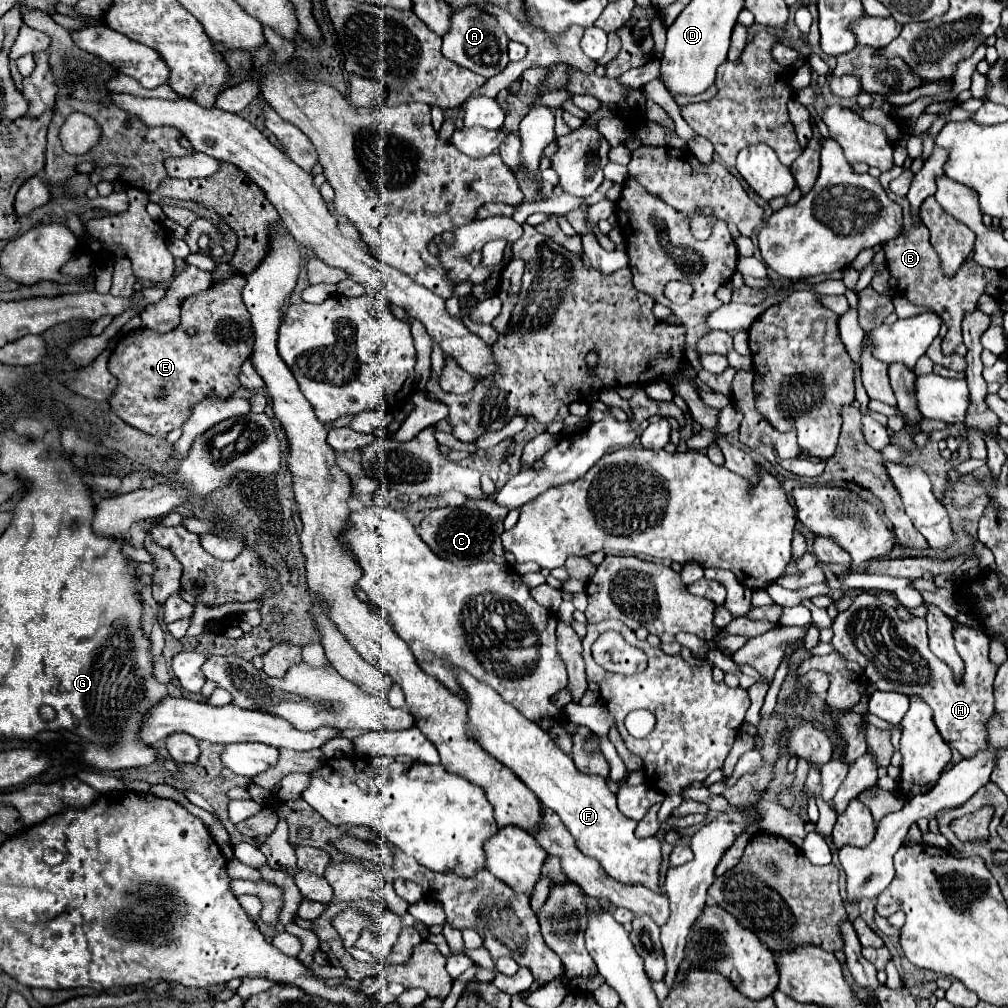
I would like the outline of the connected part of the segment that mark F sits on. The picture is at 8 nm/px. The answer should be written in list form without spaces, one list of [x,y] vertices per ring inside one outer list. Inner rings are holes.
[[[461,671],[457,679],[467,693],[469,729],[473,729],[479,743],[495,759],[513,769],[513,773],[537,795],[537,799],[561,817],[563,825],[577,839],[579,849],[599,859],[613,879],[643,885],[653,893],[663,893],[659,885],[659,869],[663,861],[661,841],[657,837],[635,837],[637,821],[625,817],[617,809],[615,793],[609,791],[605,779],[579,773],[571,755],[563,753],[537,723],[523,717],[513,705],[505,703],[489,685],[473,679],[465,671]]]

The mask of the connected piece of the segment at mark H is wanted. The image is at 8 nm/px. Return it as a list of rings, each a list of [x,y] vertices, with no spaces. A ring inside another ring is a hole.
[[[859,595],[853,605],[833,621],[833,631],[835,637],[831,643],[837,653],[847,661],[857,661],[877,689],[923,697],[933,709],[933,723],[941,737],[963,757],[973,757],[987,747],[985,721],[989,721],[993,713],[993,679],[997,665],[989,661],[989,639],[983,633],[953,623],[955,649],[965,663],[963,675],[957,679],[953,669],[931,653],[925,619],[903,621],[893,607],[883,605],[873,595]],[[861,637],[865,647],[861,647]]]

